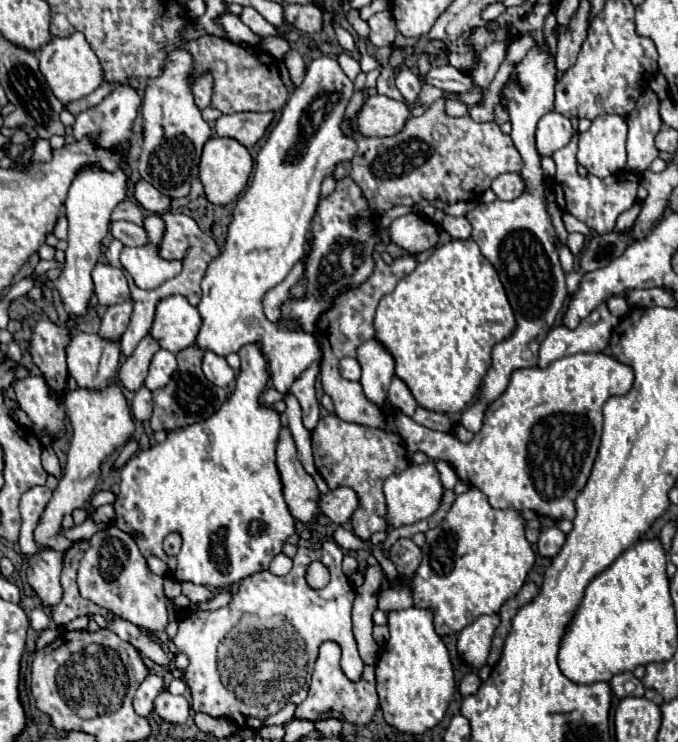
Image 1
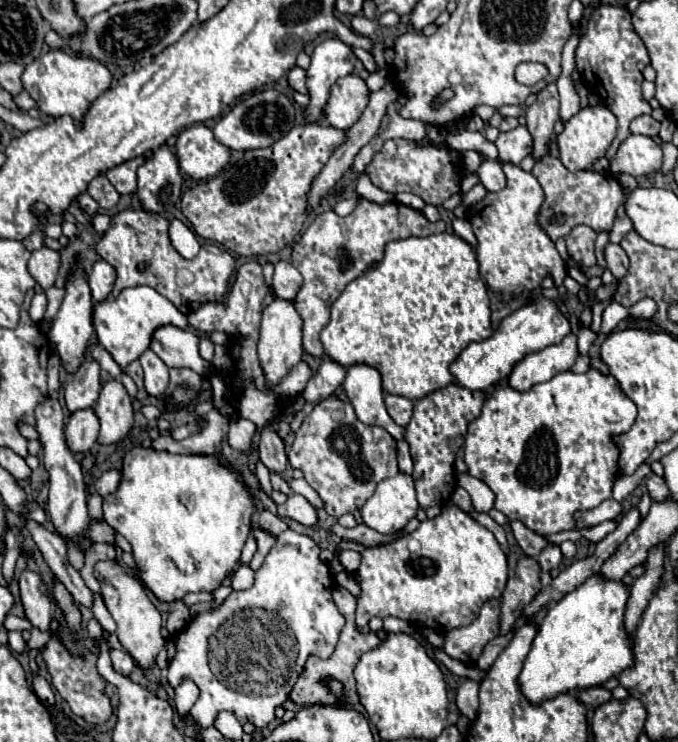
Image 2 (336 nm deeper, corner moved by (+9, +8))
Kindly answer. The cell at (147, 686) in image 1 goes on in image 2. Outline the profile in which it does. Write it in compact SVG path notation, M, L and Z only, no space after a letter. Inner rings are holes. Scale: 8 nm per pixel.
M112 649L112 651L110 651L110 657L112 657L112 667L114 667L116 673L130 675L130 673L136 669L134 659L132 659L126 651L116 651L116 649Z

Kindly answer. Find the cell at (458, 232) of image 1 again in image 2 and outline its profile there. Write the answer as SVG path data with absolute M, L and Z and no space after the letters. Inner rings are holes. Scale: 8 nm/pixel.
M454 219L452 221L452 227L454 227L454 233L458 235L458 237L462 237L466 243L470 243L472 247L476 245L476 237L474 237L474 233L472 233L472 227L470 227L470 223L466 221L466 219Z

